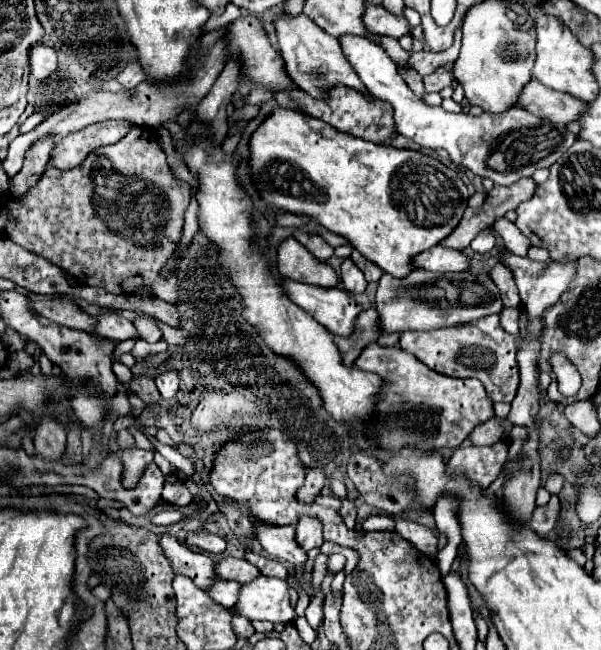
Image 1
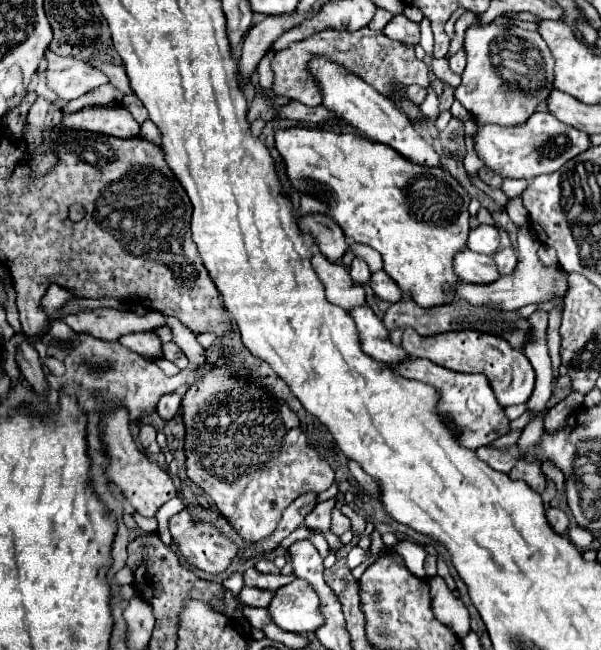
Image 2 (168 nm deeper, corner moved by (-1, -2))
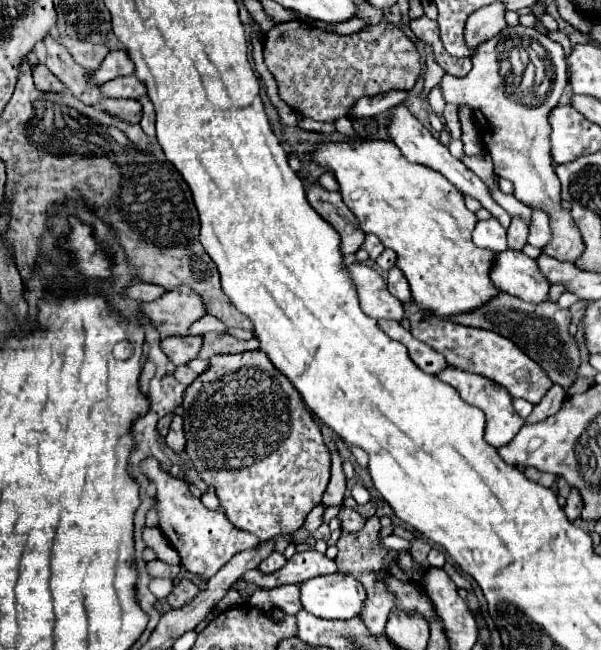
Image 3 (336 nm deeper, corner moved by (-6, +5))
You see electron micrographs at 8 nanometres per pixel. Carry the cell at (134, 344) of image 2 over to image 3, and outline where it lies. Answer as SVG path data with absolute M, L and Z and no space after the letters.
M201 335L195 337L165 337L161 339L163 353L171 359L175 365L185 365L191 359L195 359L197 351L201 349Z

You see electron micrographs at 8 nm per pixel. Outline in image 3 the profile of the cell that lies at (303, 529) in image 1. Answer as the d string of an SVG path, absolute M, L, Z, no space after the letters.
M327 441L331 447L331 457L333 457L333 467L331 467L331 481L323 493L323 505L325 507L341 507L343 497L345 497L345 475L341 469L341 457L331 441Z

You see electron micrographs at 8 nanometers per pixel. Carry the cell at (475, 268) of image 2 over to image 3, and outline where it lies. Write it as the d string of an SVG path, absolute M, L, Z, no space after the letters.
M507 249L497 253L491 267L491 281L495 281L497 289L523 301L547 301L549 283L543 279L543 275L539 275L537 263L525 257L521 251Z

